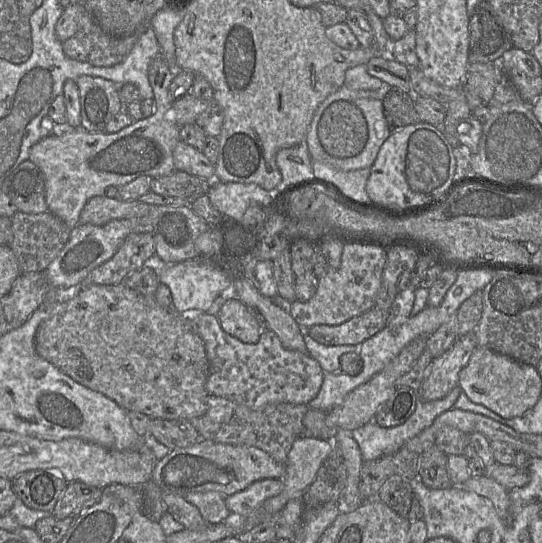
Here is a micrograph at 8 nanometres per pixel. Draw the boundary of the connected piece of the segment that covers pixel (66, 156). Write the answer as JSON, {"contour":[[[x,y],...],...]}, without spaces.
{"contour":[[[157,57],[149,65],[148,77],[156,104],[150,117],[136,120],[116,133],[91,133],[82,128],[57,125],[60,127],[58,132],[45,136],[30,149],[29,160],[40,168],[45,177],[48,211],[69,228],[79,224],[86,202],[92,197],[103,196],[107,187],[120,187],[140,176],[168,176],[175,171],[173,150],[180,140],[180,126],[171,117],[173,101],[169,86],[174,68],[170,68],[162,57]]]}

